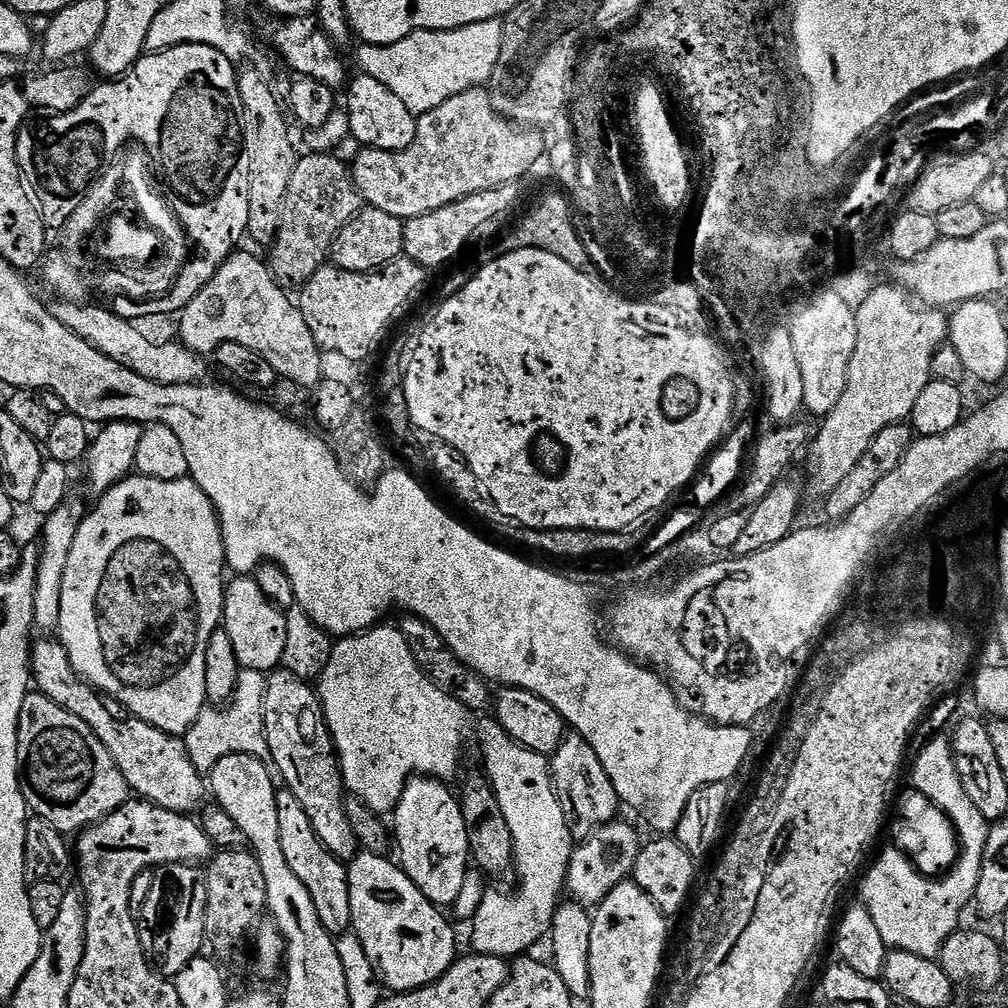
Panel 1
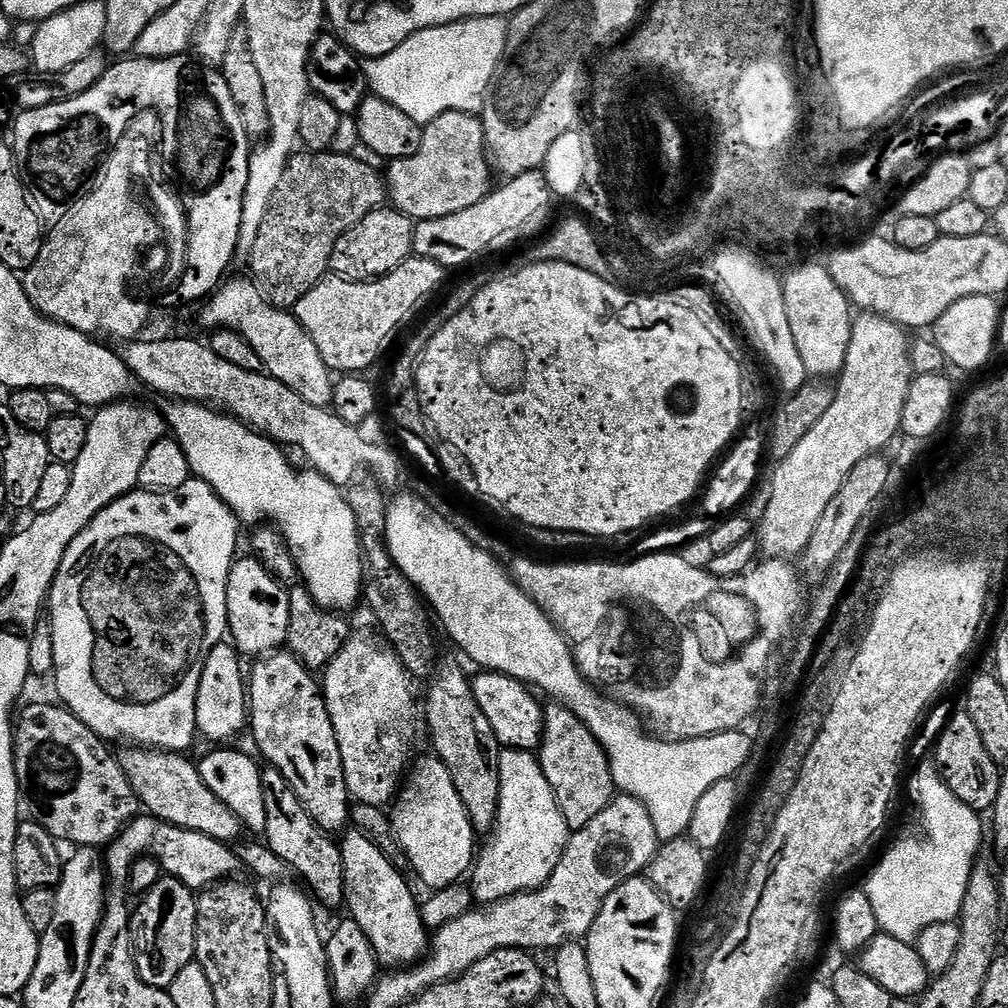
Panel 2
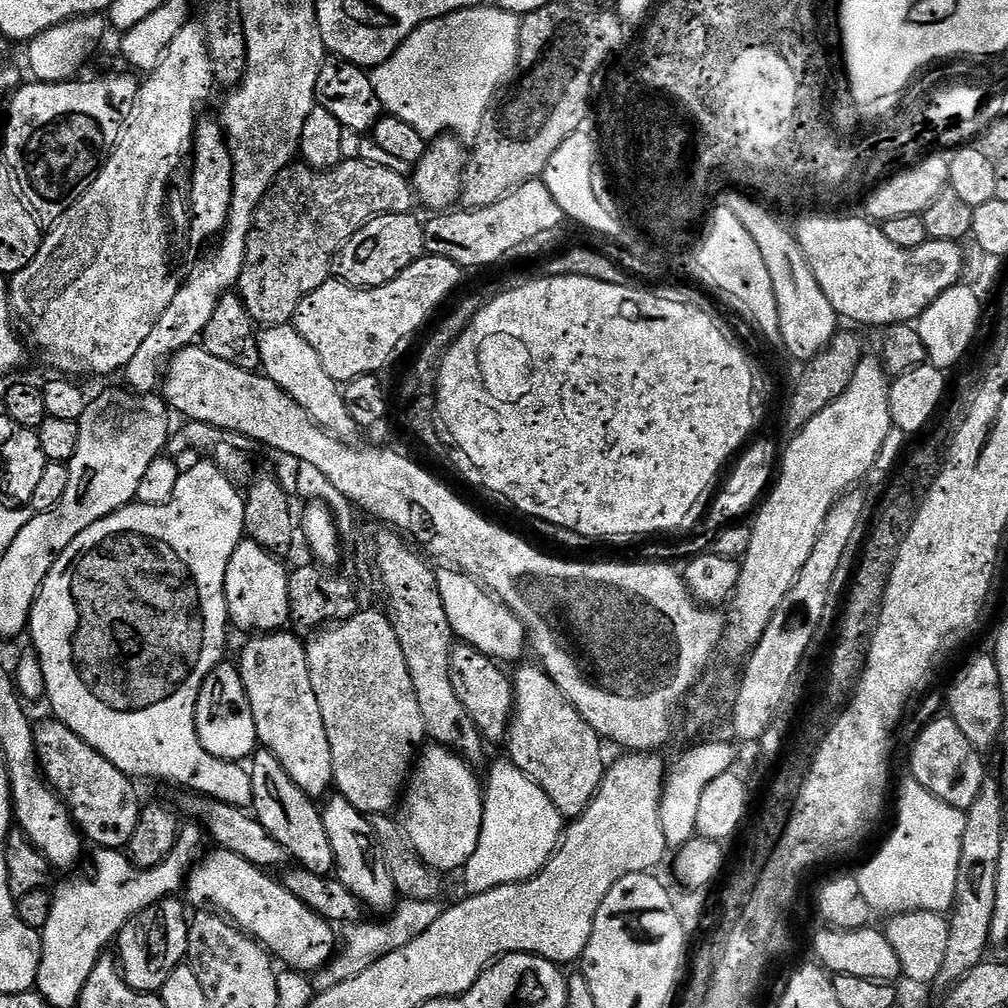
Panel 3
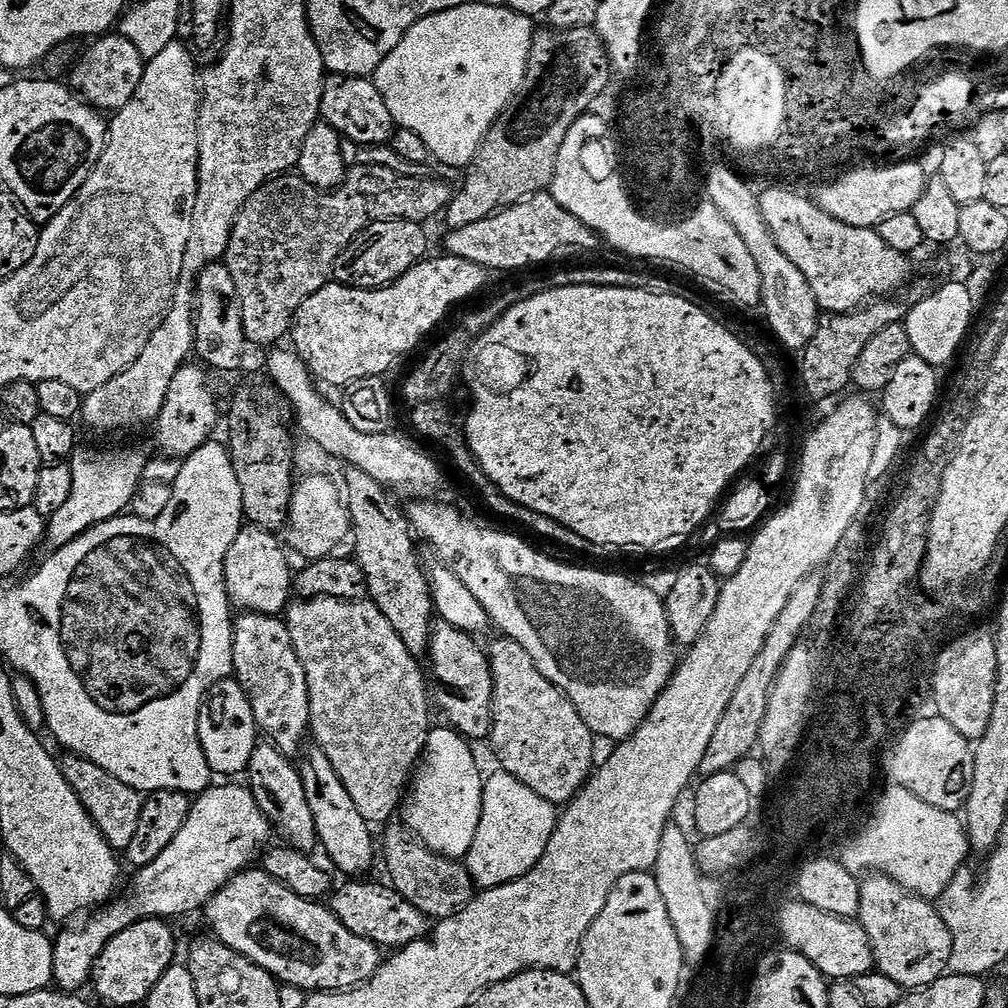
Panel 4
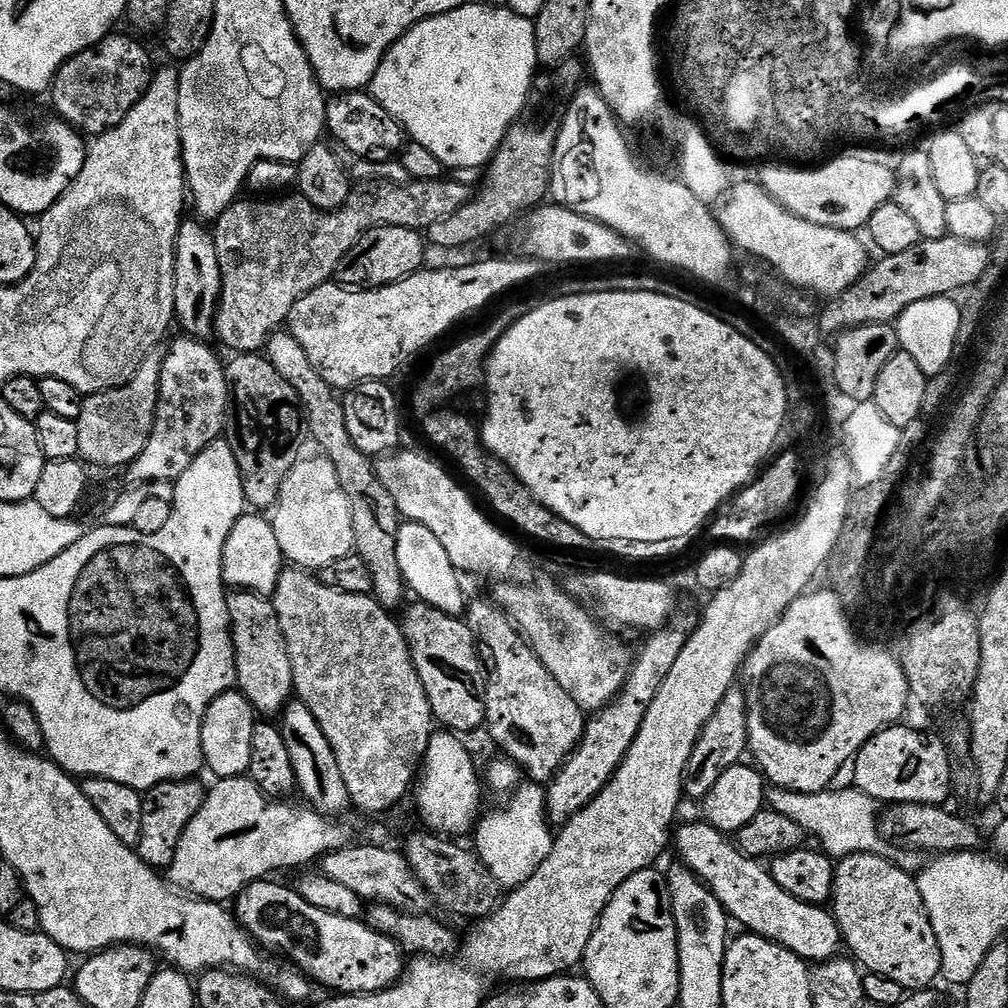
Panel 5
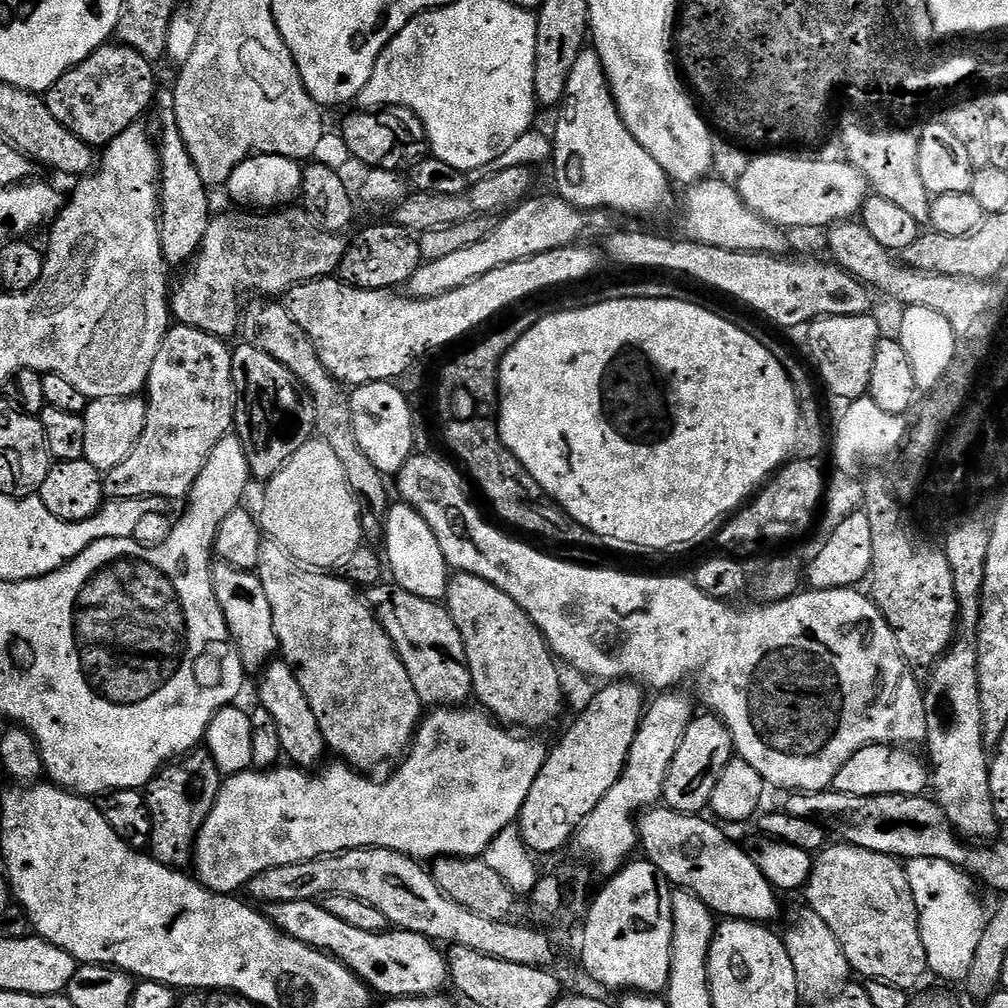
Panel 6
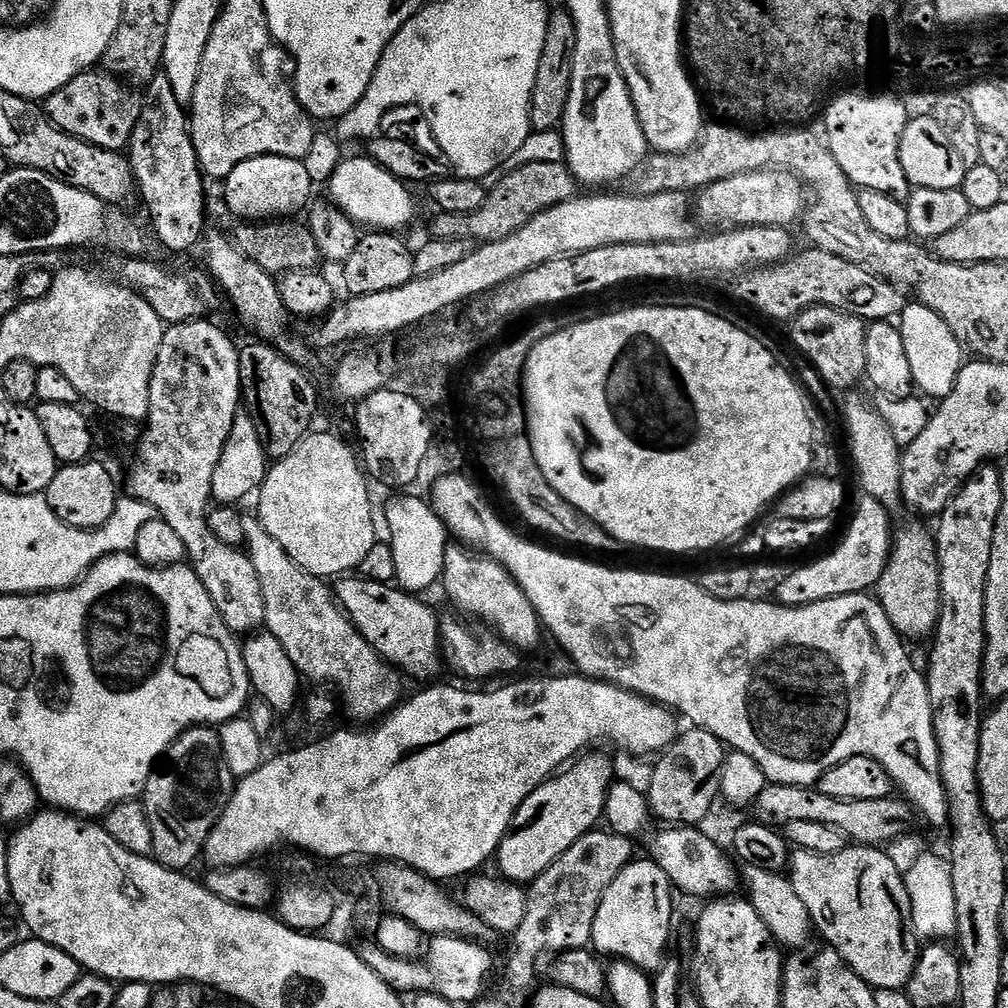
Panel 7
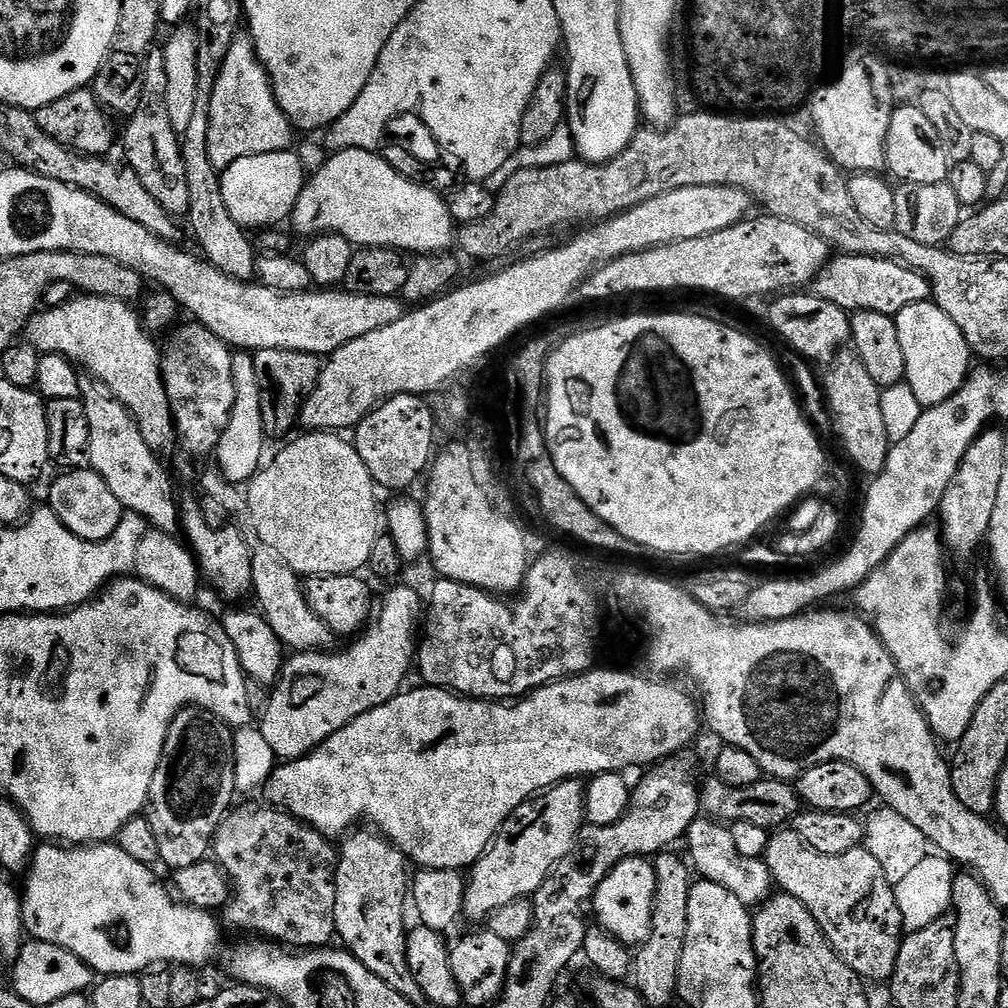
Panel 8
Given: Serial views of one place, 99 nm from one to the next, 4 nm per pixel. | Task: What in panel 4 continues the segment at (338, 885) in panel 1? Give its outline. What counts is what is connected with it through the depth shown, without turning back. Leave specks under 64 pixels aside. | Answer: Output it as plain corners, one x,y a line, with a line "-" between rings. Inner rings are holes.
271,742
257,743
254,754
246,769
247,787
252,790
252,797
258,802
262,814
272,825
275,835
281,836
283,843
300,852
315,853
318,848
314,814
306,798
306,786
302,786
300,769
289,757
282,755

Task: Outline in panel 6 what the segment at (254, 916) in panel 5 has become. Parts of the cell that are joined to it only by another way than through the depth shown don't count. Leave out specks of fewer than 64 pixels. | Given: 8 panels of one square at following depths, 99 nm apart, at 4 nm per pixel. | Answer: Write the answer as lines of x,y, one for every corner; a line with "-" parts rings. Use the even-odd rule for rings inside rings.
310,900
269,904
266,915
273,926
290,938
341,960
377,997
435,996
449,987
447,955
439,952
436,949
439,947
422,934
403,930
358,930
355,926
346,926
342,918
334,918
323,903

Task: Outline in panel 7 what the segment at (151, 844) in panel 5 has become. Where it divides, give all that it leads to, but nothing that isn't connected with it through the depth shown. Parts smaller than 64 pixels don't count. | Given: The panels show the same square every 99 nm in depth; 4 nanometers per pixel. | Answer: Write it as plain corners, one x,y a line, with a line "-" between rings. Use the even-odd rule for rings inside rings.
193,726
186,729
160,757
144,787
142,803
150,822
150,834
154,834
154,859
164,868
173,870
188,870
196,859
199,861
233,791
234,777
230,766
226,766
226,754
222,754
219,731
212,726

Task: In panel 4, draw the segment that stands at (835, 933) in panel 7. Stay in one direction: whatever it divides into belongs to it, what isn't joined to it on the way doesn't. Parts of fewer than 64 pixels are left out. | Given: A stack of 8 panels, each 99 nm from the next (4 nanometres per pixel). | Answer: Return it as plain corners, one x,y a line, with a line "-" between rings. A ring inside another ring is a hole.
868,874
859,881
860,911
858,919
870,938
876,968
886,978
906,990
930,986
949,971
952,935
942,922
939,907
923,896
914,896
889,876

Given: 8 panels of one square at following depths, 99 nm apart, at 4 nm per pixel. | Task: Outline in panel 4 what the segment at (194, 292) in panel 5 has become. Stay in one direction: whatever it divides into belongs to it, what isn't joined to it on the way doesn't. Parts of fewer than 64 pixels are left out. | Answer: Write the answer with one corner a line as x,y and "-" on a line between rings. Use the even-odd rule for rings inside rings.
223,262
208,265
198,281
198,311
194,342
195,355
197,357
200,355
199,363
207,366
213,373
238,371
240,363
244,360
244,348
249,347
242,326
242,306
238,290
234,286
234,278
230,278
227,264

